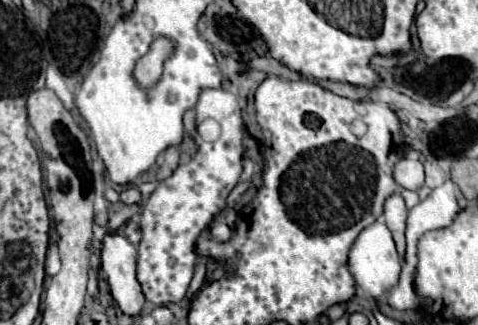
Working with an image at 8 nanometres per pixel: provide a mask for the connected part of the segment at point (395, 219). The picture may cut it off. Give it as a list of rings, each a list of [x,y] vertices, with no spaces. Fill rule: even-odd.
[[[393,194],[385,200],[385,224],[389,226],[389,230],[393,232],[395,244],[397,244],[397,252],[403,260],[403,252],[405,252],[405,220],[407,220],[407,208],[405,202],[399,194]]]

